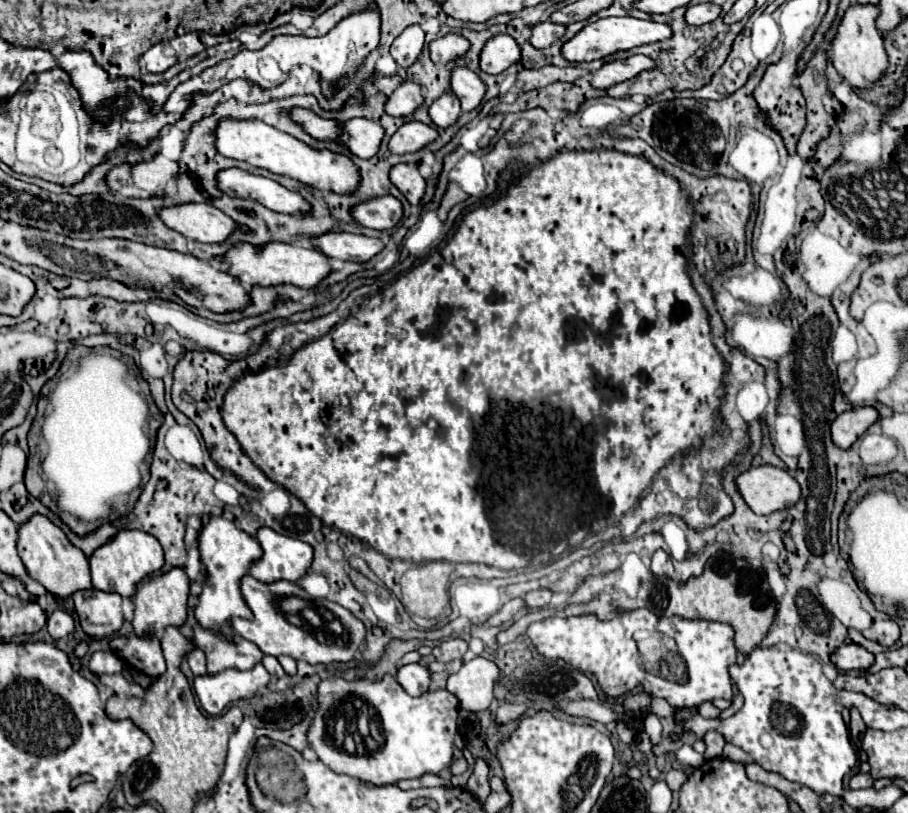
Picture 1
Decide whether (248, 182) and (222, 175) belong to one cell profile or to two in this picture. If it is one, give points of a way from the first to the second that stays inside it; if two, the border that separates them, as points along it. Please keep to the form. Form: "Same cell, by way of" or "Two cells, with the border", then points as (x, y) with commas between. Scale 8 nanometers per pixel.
Same cell, by way of (235, 180)

